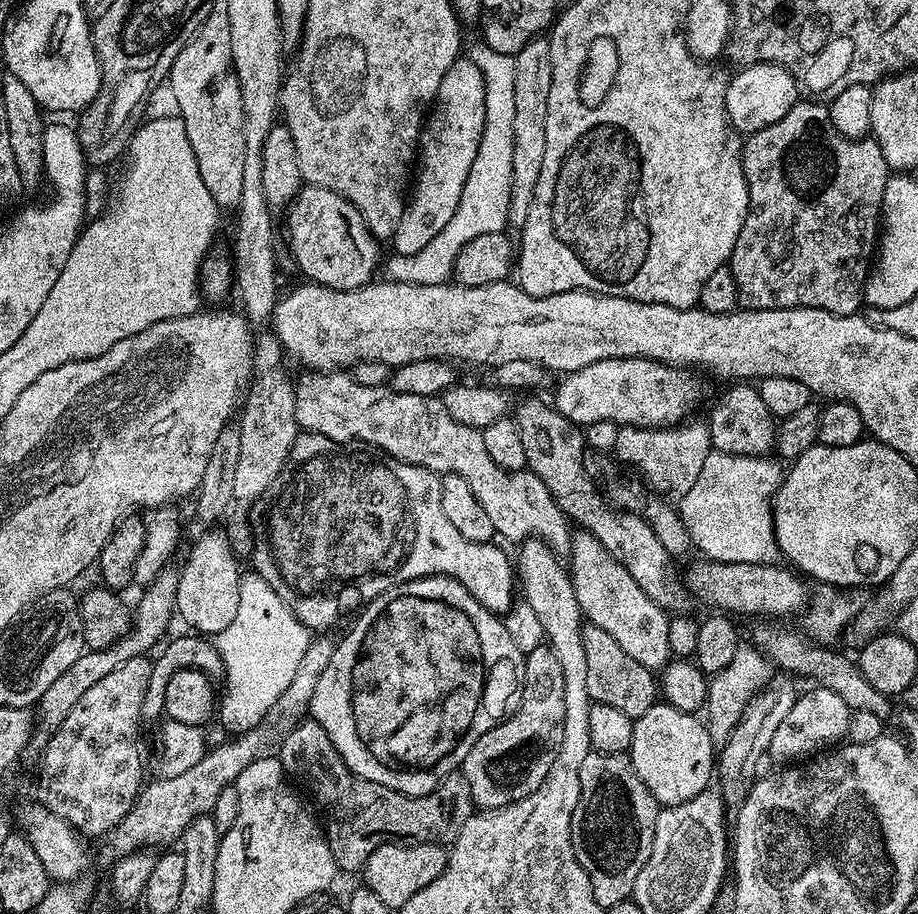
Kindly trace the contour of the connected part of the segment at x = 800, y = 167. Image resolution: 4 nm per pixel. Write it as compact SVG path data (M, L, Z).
M800 98L782 118L779 118L778 122L749 135L743 141L742 151L744 154L744 177L748 183L748 213L746 214L746 222L742 222L738 242L734 242L730 261L734 282L738 282L739 307L754 312L774 310L775 308L821 308L827 312L833 312L835 316L857 315L861 311L864 299L864 280L868 277L870 261L873 259L874 249L878 244L878 225L882 220L880 211L882 194L886 190L886 182L890 175L888 163L876 139L844 137L834 128L828 109L823 103L812 98Z

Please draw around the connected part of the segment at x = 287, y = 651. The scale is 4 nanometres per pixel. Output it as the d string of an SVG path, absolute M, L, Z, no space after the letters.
M251 574L238 584L240 597L238 598L237 616L224 630L214 636L214 643L218 654L224 663L223 679L228 680L228 689L224 698L218 702L218 720L228 734L239 734L252 729L259 729L264 719L269 719L272 708L281 698L283 691L294 681L294 674L298 671L302 656L310 641L309 625L301 622L295 614L278 598L278 594L259 574Z

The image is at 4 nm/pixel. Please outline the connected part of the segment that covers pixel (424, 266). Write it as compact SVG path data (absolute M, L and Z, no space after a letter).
M479 46L470 52L472 59L482 70L486 86L486 126L482 132L482 142L478 144L478 155L474 157L474 166L470 166L470 175L466 177L466 187L462 190L462 199L458 210L450 217L450 222L418 254L387 257L387 279L398 282L410 282L418 286L447 284L453 279L456 259L462 254L466 242L474 242L478 234L494 234L509 227L510 190L514 174L514 66L511 56L500 56L487 46Z

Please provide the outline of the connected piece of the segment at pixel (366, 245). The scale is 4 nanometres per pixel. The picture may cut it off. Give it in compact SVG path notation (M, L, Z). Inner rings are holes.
M301 187L300 193L287 209L288 236L292 239L292 256L313 284L324 284L327 288L349 292L373 283L376 267L381 267L380 248L375 236L364 227L362 214L344 196L325 188Z

